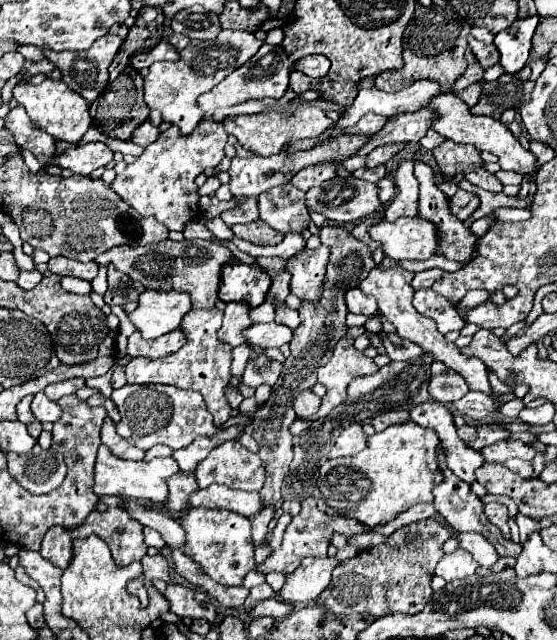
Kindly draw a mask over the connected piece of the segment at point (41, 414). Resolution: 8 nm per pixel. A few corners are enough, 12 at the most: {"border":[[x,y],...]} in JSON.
{"border":[[36,393],[32,401],[34,417],[58,421],[62,409],[48,401],[44,393]]}

